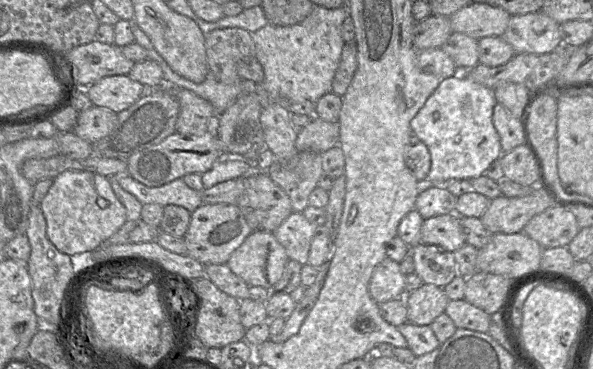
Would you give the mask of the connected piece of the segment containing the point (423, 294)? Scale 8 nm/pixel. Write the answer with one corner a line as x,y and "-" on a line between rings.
423,284
404,296
407,305
408,322
415,325
431,325
432,322
445,313
449,302
443,288
433,284

